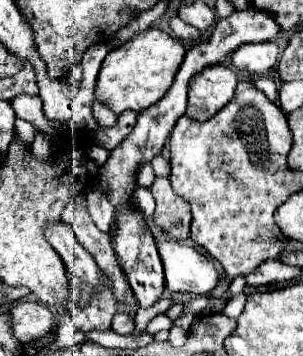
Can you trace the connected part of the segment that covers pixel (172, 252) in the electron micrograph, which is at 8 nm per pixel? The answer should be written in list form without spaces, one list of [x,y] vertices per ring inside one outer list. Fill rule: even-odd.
[[[171,242],[157,244],[163,266],[165,266],[165,282],[171,294],[191,292],[191,294],[209,294],[219,284],[219,272],[213,262],[207,260],[191,246]]]

